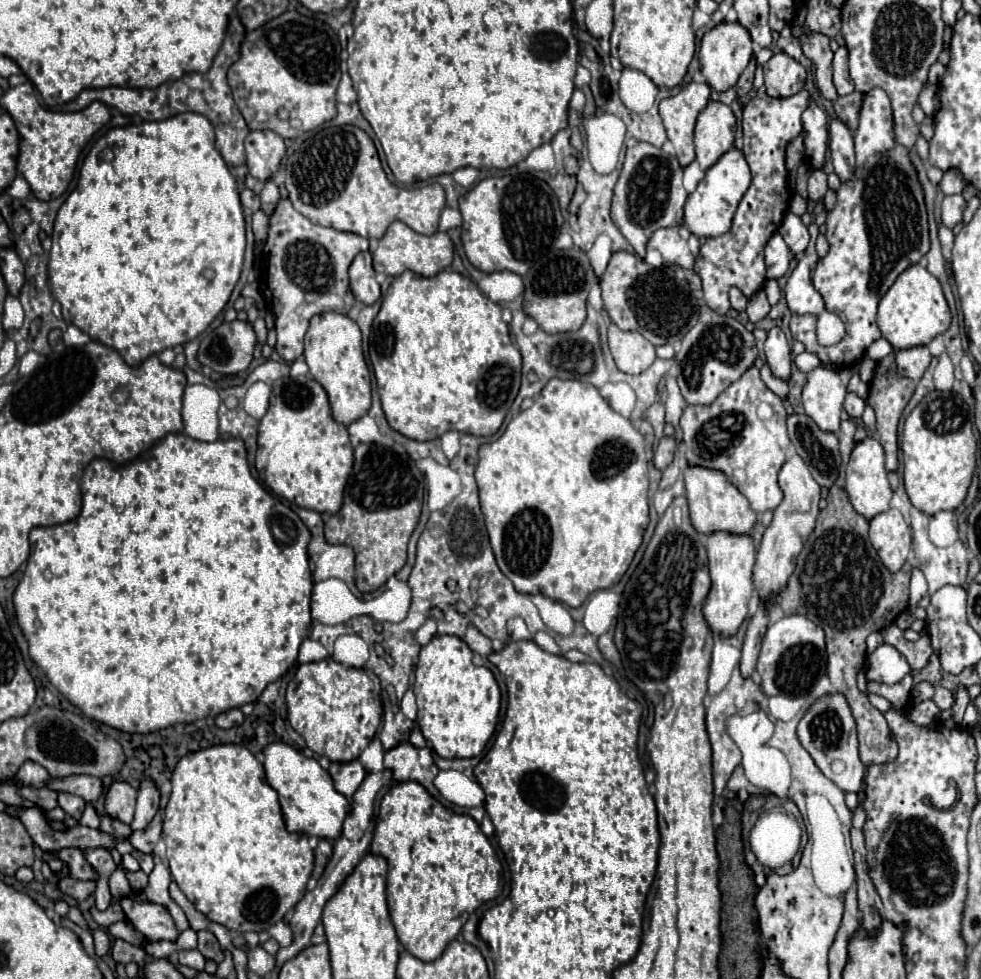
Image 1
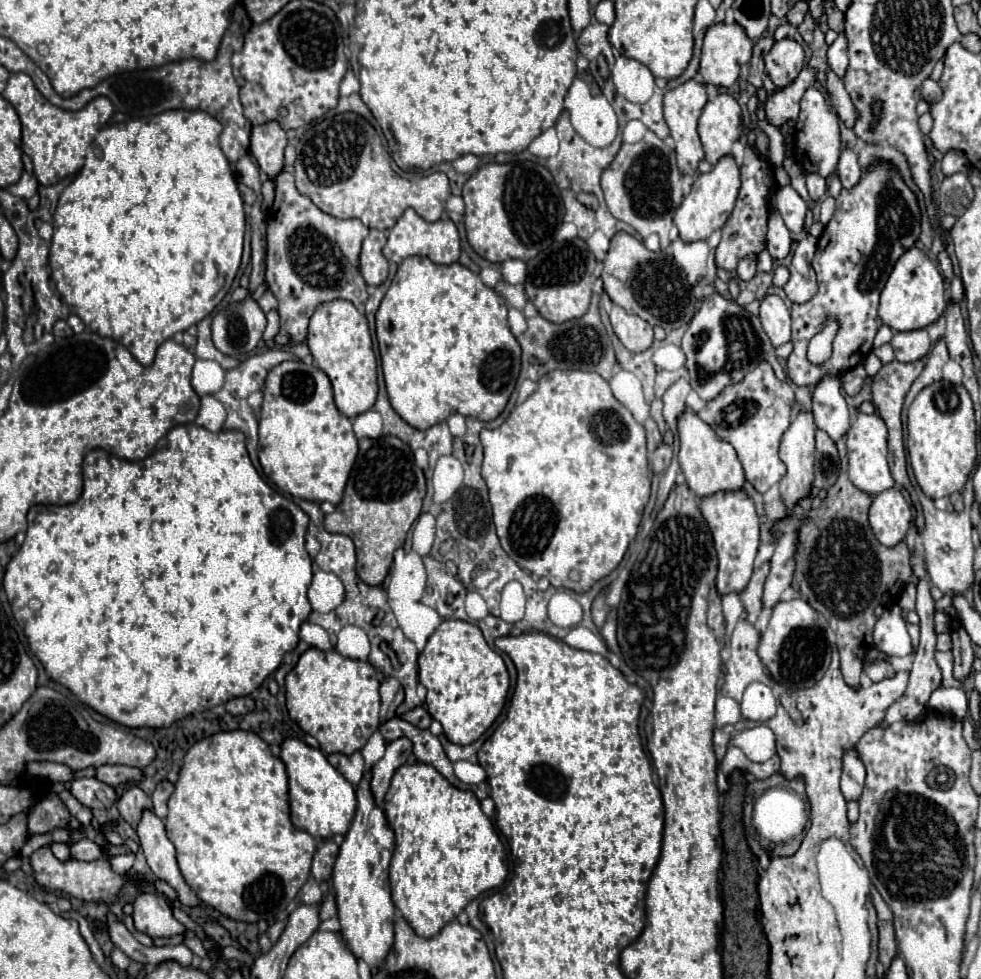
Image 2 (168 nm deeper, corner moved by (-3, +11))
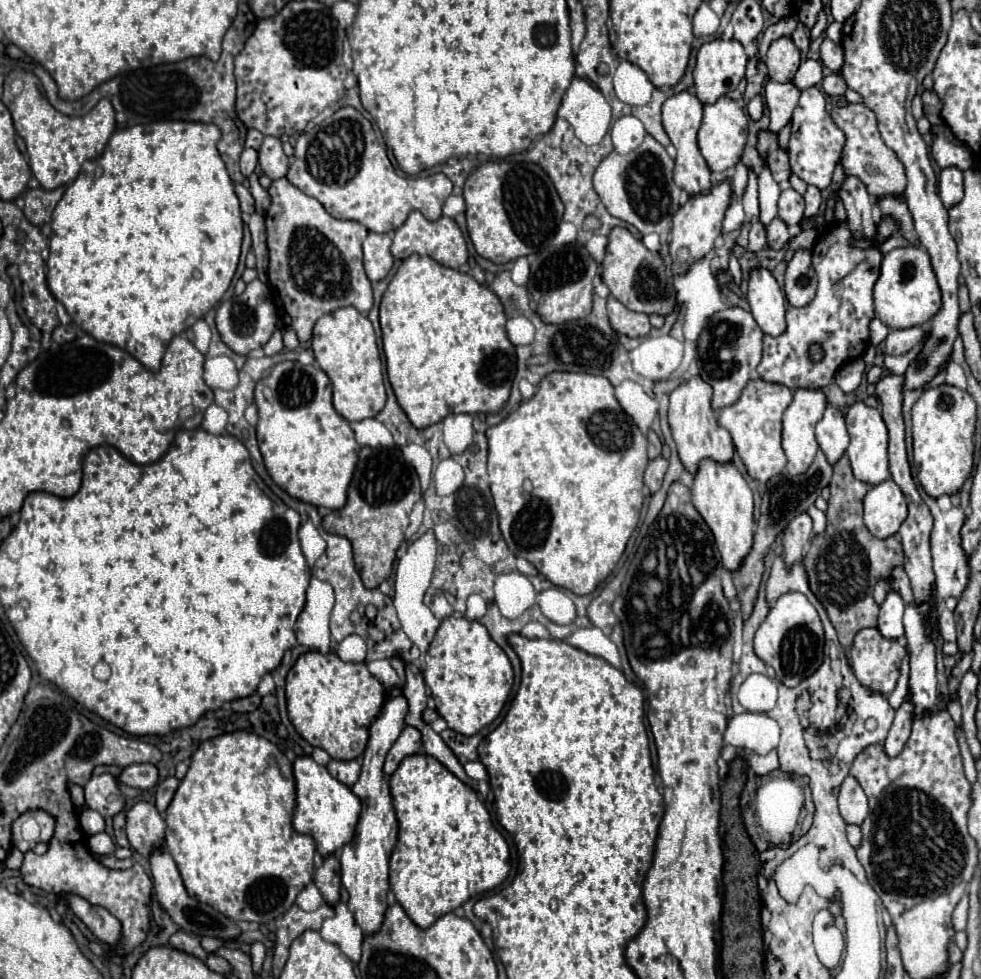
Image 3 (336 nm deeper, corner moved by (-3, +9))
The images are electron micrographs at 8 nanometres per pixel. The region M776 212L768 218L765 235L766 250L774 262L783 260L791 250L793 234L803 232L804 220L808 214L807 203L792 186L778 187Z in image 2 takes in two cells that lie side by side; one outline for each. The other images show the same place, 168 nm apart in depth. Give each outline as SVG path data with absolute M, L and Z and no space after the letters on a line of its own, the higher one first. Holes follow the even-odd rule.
M790 185L778 187L775 193L776 211L783 217L787 229L792 234L803 232L803 223L808 214L806 201Z
M779 211L770 213L765 244L766 250L769 251L774 262L783 260L789 255L791 243L794 241L792 236L792 232L785 226L785 221Z

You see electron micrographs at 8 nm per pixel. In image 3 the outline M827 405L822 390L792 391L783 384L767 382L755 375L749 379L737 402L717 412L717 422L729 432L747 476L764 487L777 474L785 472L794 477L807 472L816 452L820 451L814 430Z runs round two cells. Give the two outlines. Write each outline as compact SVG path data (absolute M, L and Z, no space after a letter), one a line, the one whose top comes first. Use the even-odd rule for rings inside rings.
M755 375L749 379L737 402L719 410L717 422L729 432L747 476L764 487L767 481L786 471L787 458L782 447L782 416L793 402L794 391L783 384L767 382Z
M797 389L794 391L793 402L782 416L782 447L787 458L785 473L791 477L805 474L811 466L816 452L820 451L815 437L815 424L823 418L825 407L828 405L822 390Z

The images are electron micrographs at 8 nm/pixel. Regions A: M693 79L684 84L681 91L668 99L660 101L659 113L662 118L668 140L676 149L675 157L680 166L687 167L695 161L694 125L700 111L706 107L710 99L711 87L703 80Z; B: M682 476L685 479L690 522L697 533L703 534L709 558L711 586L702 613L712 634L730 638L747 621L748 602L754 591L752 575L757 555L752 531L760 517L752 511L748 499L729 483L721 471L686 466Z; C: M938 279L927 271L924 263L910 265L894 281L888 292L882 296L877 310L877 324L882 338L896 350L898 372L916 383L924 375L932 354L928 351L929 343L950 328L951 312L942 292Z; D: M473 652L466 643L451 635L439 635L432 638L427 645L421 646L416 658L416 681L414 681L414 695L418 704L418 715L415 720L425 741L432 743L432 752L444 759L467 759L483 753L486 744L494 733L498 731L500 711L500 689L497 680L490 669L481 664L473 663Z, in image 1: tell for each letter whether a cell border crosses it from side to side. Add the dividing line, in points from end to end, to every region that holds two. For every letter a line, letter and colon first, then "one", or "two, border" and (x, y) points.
A: one
B: two, border (751, 536), (719, 530), (711, 532), (704, 537)
C: two, border (926, 346), (912, 346), (896, 351)
D: one

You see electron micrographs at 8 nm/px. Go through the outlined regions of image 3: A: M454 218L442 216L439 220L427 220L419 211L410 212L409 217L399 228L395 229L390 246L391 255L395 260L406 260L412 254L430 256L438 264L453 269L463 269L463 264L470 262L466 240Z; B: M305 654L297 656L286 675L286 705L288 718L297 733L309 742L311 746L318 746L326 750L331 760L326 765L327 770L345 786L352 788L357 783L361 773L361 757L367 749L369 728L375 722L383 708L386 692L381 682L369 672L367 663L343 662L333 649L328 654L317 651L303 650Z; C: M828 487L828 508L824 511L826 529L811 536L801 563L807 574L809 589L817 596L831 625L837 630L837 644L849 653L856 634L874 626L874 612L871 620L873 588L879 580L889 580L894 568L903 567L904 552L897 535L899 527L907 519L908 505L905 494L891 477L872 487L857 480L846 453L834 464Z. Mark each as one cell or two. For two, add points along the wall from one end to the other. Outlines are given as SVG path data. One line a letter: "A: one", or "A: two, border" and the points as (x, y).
A: one
B: two, border (331, 759), (357, 758), (360, 760)
C: two, border (872, 487), (862, 499), (864, 525), (872, 535), (877, 537), (896, 536)

